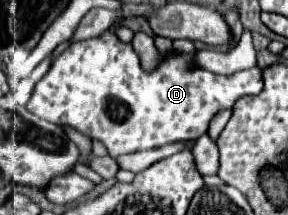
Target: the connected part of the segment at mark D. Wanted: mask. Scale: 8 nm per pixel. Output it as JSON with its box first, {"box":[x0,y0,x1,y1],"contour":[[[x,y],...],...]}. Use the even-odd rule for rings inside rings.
{"box":[28,31,263,157],"contour":[[[106,31],[100,39],[86,39],[72,43],[50,67],[50,71],[38,81],[28,111],[56,125],[72,125],[90,139],[98,139],[106,145],[110,157],[136,153],[144,149],[162,147],[178,141],[196,141],[208,131],[210,119],[220,109],[230,109],[238,97],[256,95],[263,89],[262,69],[255,66],[233,76],[210,73],[192,65],[192,55],[172,53],[150,75],[142,71],[140,59],[130,43],[122,43],[114,31]]]}

